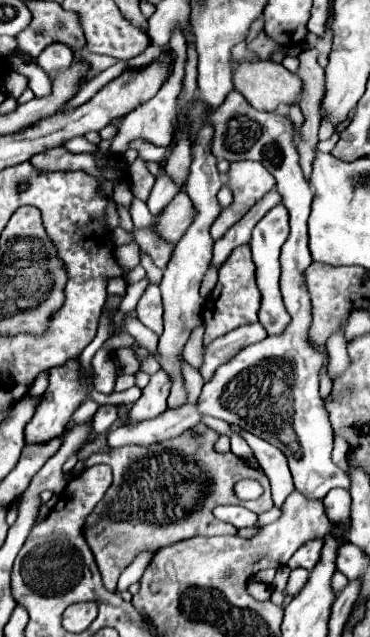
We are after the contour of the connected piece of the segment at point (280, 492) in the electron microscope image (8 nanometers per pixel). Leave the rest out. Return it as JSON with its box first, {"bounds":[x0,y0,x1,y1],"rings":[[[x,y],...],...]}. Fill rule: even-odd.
{"bounds":[230,424,294,508],"rings":[[[230,424],[230,428],[232,428],[236,434],[240,434],[240,436],[250,444],[250,448],[254,450],[258,464],[264,468],[264,474],[266,474],[268,480],[270,480],[274,506],[276,506],[276,508],[282,508],[286,496],[294,490],[292,474],[290,474],[290,470],[288,470],[286,456],[284,456],[282,452],[278,452],[278,448],[272,446],[272,444],[268,444],[266,440],[262,440],[262,438],[258,438],[258,436],[254,436],[254,434],[242,432],[242,430],[238,430],[238,428],[232,426],[232,424]]]}

